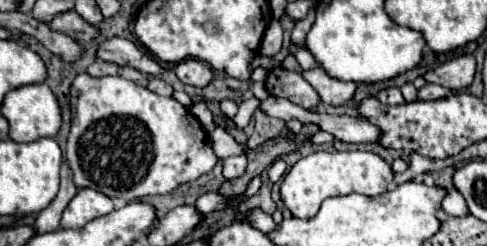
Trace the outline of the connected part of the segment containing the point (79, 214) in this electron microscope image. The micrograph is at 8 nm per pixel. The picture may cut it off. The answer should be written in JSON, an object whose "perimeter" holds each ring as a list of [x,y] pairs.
{"perimeter":[[[80,189],[76,197],[70,201],[70,205],[66,207],[60,227],[80,229],[88,221],[102,217],[110,211],[114,211],[114,203],[110,197],[104,197],[104,193],[94,191],[94,189]]]}

